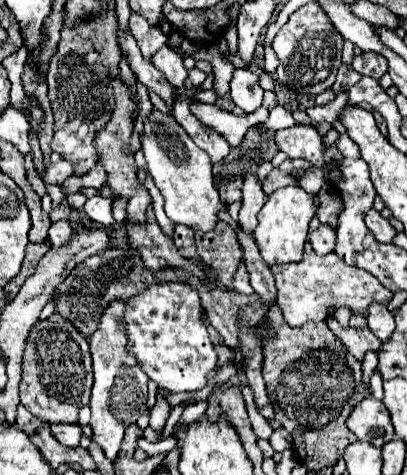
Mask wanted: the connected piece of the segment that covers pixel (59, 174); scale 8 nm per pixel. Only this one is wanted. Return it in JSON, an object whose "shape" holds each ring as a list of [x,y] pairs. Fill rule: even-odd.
{"shape":[[[56,162],[46,170],[46,182],[64,182],[72,174],[74,174],[72,162]]]}

